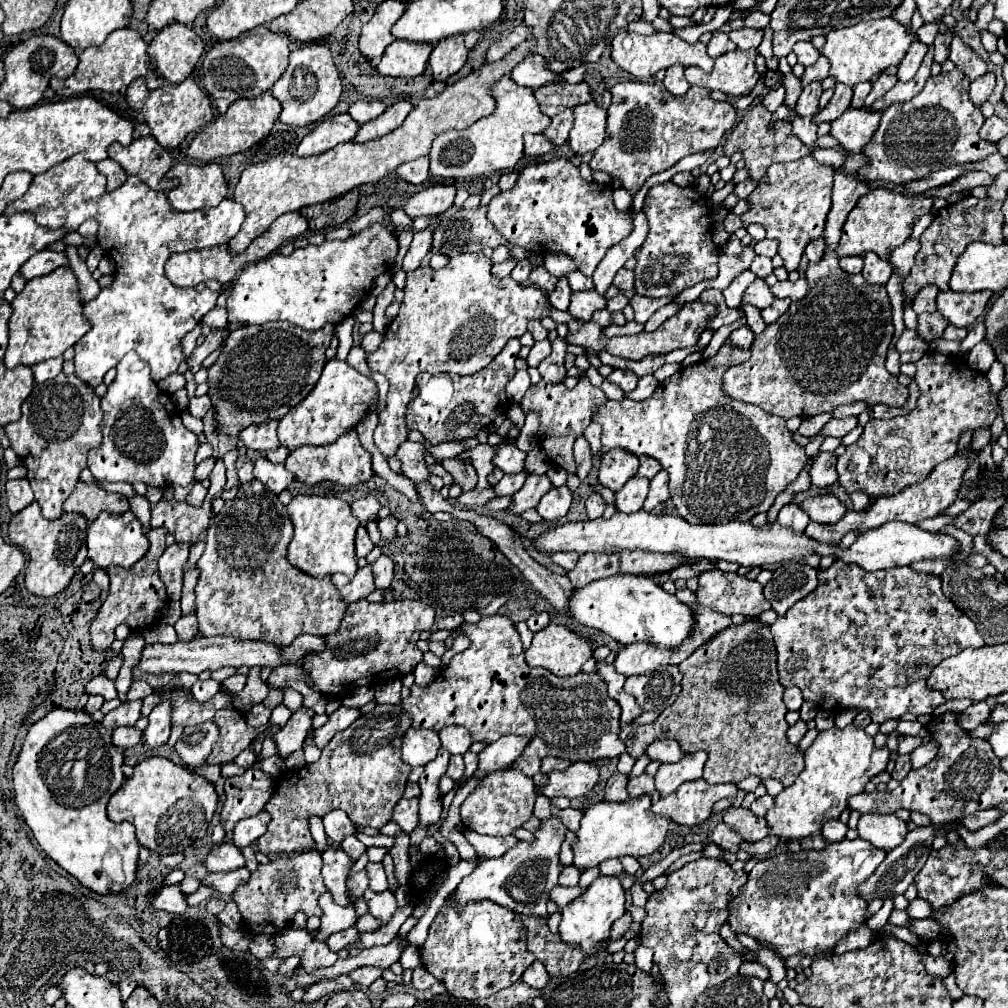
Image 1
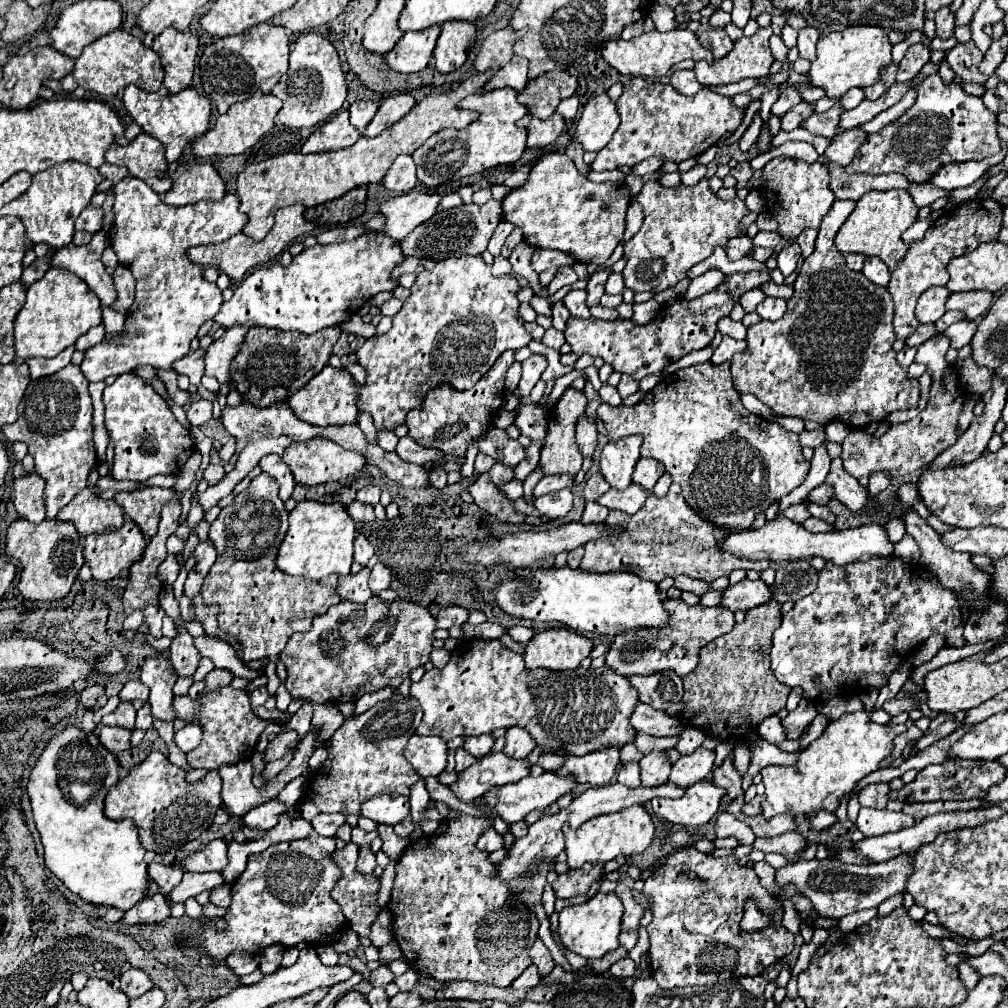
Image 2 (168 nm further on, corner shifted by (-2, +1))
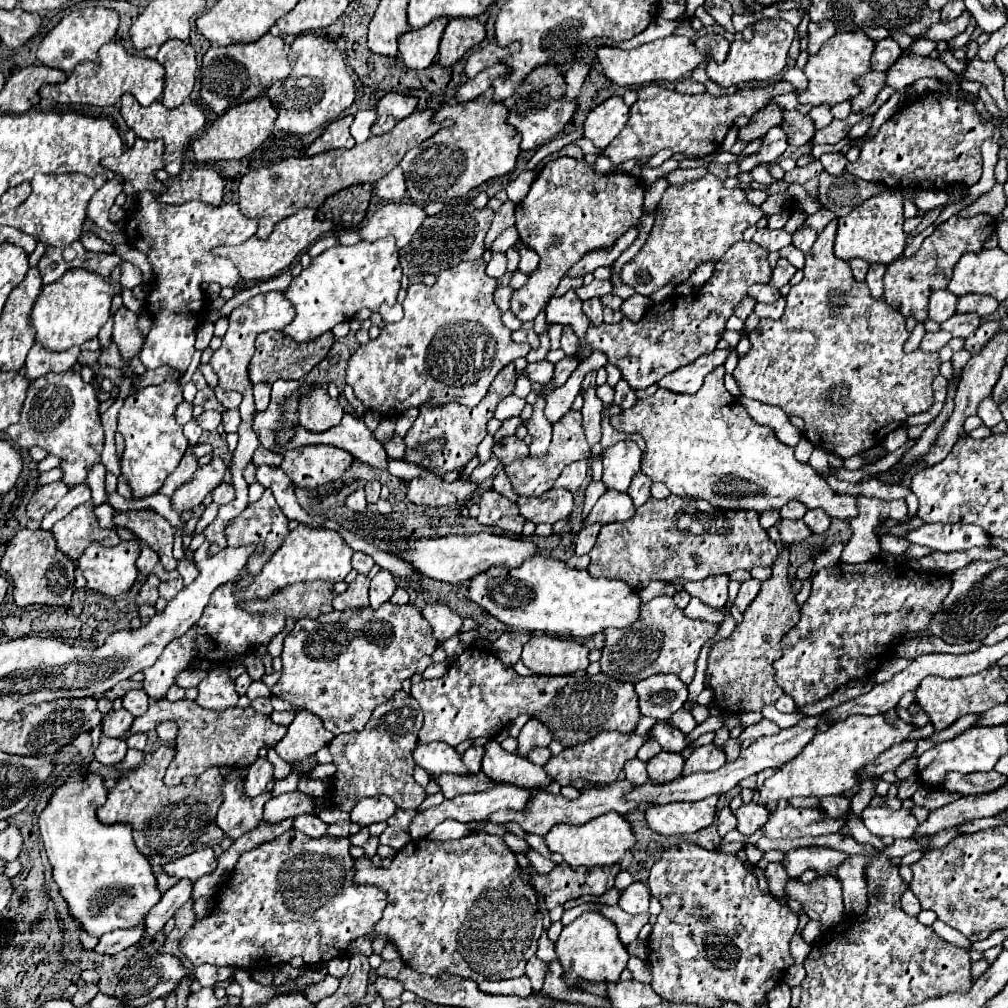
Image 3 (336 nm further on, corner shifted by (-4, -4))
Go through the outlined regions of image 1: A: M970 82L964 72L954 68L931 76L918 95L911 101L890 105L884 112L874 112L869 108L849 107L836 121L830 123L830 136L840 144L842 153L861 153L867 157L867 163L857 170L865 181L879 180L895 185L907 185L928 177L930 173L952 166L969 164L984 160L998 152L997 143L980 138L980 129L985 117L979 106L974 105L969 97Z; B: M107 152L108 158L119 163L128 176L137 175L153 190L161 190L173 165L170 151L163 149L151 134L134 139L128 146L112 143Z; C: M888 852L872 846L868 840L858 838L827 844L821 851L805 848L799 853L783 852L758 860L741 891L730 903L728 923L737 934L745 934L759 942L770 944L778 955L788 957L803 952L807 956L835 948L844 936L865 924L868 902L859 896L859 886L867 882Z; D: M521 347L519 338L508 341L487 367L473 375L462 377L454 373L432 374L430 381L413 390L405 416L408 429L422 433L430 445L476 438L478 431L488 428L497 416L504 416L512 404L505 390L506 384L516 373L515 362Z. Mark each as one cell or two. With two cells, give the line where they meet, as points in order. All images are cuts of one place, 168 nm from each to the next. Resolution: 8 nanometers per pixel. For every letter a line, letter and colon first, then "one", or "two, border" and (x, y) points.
A: two, border (882, 112), (877, 129), (861, 151)
B: one
C: one
D: one

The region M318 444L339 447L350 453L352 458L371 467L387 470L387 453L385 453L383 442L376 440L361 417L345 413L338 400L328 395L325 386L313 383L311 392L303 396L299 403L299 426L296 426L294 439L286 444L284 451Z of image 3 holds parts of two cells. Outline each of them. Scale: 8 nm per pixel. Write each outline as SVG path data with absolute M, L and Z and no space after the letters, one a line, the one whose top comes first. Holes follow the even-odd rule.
M313 383L311 392L299 403L299 427L310 433L324 433L340 423L344 409L328 395L326 387Z
M345 413L340 423L324 433L310 433L296 426L295 436L284 447L285 450L308 445L332 445L371 467L387 470L387 453L383 442L376 440L374 434L364 424L361 417Z

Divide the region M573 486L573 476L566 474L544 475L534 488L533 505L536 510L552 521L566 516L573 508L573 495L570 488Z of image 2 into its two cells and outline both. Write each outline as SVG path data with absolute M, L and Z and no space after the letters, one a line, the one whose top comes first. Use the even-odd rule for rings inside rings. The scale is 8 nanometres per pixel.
M551 474L544 475L543 478L536 484L534 488L534 499L540 496L545 496L550 492L555 492L557 490L563 490L566 488L571 488L573 486L573 476L566 474Z
M569 488L550 492L533 500L536 510L552 521L566 516L573 508L573 495Z

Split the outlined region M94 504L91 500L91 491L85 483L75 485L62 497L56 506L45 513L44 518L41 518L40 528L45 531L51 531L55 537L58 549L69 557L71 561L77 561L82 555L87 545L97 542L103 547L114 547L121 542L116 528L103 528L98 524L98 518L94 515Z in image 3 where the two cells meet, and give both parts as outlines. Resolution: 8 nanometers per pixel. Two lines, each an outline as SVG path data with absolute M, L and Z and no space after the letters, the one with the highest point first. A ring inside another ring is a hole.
M85 483L75 485L65 497L62 497L62 499L56 503L53 509L45 513L44 518L41 518L39 529L51 531L56 522L67 517L68 513L72 512L72 509L76 508L77 505L86 503L86 501L91 501L90 487Z
M92 500L77 505L51 529L58 549L71 561L77 561L86 546L93 542L103 547L114 547L121 542L116 528L100 527L98 518L94 515L94 507Z

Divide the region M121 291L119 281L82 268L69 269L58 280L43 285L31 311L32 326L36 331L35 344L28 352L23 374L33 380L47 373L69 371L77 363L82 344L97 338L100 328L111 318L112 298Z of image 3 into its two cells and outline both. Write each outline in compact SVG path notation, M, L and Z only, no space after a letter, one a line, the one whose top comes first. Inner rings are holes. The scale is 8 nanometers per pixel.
M82 268L65 271L58 280L43 285L40 296L34 302L31 322L36 331L35 342L41 343L50 351L66 351L97 338L100 328L111 318L112 298L121 291L119 281L95 271Z
M35 342L28 352L22 372L29 380L47 373L64 373L77 363L79 353L81 350L77 346L66 351L50 351L41 343Z

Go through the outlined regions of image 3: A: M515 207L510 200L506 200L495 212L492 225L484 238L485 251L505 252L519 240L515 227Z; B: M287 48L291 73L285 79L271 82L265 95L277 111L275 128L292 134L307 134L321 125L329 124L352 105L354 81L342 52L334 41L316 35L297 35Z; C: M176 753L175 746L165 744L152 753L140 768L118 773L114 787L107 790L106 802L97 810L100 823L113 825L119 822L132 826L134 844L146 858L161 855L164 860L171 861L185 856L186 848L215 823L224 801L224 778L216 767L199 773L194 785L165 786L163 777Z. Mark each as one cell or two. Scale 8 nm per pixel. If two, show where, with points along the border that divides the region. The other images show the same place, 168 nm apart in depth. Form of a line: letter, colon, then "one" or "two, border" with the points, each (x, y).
A: two, border (514, 226), (508, 226), (492, 242), (491, 250)
B: one
C: one

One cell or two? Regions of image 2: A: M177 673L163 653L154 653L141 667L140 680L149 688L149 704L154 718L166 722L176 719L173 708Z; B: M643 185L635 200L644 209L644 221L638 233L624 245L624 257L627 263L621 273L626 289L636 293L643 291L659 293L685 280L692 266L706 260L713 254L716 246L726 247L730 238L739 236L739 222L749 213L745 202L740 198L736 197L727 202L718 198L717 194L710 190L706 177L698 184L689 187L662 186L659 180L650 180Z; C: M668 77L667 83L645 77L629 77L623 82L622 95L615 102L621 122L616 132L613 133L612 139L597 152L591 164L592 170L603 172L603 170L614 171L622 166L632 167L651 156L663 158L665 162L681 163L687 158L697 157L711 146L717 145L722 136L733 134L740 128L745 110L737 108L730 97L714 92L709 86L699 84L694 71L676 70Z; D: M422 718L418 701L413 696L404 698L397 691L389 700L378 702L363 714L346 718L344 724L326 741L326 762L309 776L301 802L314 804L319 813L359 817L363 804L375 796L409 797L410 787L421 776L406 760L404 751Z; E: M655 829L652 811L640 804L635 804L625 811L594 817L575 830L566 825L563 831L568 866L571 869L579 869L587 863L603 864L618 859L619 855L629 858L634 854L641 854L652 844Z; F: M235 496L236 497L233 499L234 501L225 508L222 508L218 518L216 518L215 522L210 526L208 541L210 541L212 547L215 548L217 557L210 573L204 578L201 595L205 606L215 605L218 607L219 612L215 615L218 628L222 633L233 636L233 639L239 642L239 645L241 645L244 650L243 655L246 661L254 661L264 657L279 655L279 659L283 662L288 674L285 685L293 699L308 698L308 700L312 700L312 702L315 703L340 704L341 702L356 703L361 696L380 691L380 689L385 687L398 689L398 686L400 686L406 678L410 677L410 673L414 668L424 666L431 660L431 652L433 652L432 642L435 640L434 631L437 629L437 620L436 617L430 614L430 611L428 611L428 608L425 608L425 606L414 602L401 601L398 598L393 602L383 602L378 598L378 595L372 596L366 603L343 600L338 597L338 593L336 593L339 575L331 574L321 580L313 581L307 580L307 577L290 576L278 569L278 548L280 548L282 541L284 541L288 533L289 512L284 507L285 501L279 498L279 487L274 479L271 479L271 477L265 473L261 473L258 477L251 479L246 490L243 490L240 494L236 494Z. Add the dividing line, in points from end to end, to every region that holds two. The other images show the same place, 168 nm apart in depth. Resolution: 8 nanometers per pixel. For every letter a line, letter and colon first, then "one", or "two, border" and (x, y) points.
A: one
B: one
C: two, border (667, 82), (686, 95), (692, 95), (703, 87)
D: one
E: one
F: two, border (342, 600), (316, 616), (312, 620), (309, 630), (295, 632), (287, 640), (279, 655)

